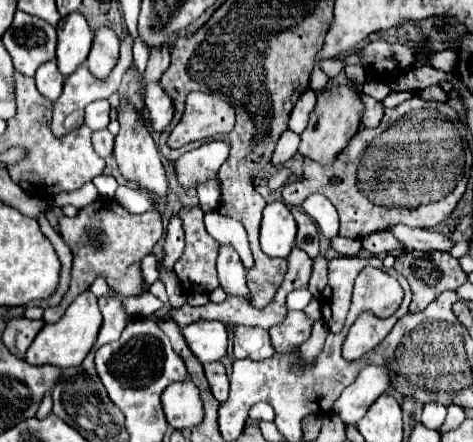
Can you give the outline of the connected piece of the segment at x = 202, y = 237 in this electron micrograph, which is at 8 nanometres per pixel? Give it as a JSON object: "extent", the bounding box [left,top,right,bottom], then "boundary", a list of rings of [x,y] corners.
{"extent":[174,207,220,293],"boundary":[[[182,207],[178,215],[182,217],[186,231],[186,249],[174,265],[174,273],[178,279],[186,279],[188,283],[210,293],[218,287],[216,257],[220,245],[206,233],[202,221],[204,211],[200,207]]]}

